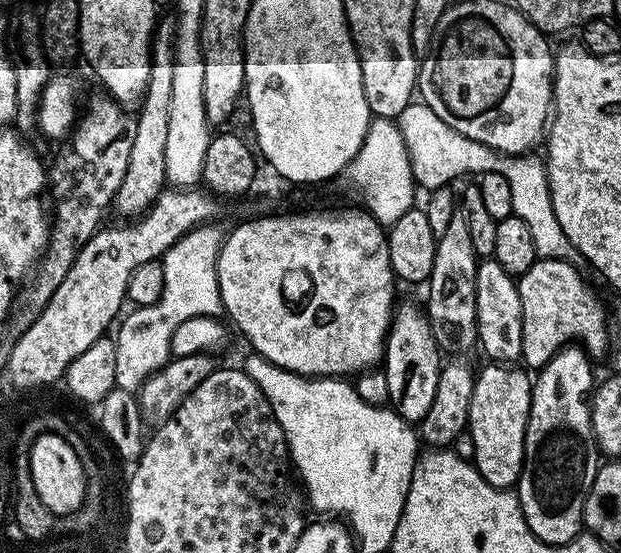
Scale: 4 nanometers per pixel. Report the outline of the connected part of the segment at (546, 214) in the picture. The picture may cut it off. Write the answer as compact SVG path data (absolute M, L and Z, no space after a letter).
M424 103L410 105L395 118L395 124L403 135L403 143L407 147L407 155L411 163L413 180L425 191L444 189L447 183L453 183L456 177L464 173L498 173L507 179L511 187L511 203L513 216L523 219L527 227L531 227L531 239L535 243L538 258L559 259L560 261L576 262L579 254L577 249L563 235L563 227L559 227L559 219L555 219L555 207L551 207L551 191L549 177L545 173L545 163L537 155L510 155L498 153L497 150L479 143L475 139L467 139L459 131L447 127L431 107Z

